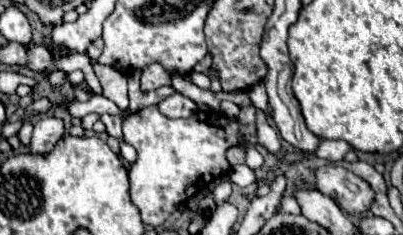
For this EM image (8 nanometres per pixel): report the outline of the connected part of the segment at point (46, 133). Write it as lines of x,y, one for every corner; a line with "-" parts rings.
43,116
33,130
31,154
49,154
53,146
59,142
59,138
63,136
63,132
65,132
63,120
55,116

